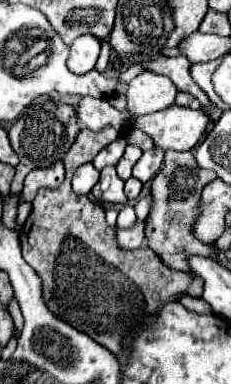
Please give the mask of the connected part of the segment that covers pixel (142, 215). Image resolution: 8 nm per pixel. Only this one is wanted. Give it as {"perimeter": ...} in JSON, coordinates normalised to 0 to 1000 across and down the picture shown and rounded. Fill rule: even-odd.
{"perimeter":[[[632,510],[632,516],[597,521],[597,526],[580,531],[580,547],[589,547],[589,557],[597,557],[597,573],[606,573],[606,578],[623,578],[623,573],[641,568],[649,547],[658,547],[658,521],[649,521],[649,510]]]}

